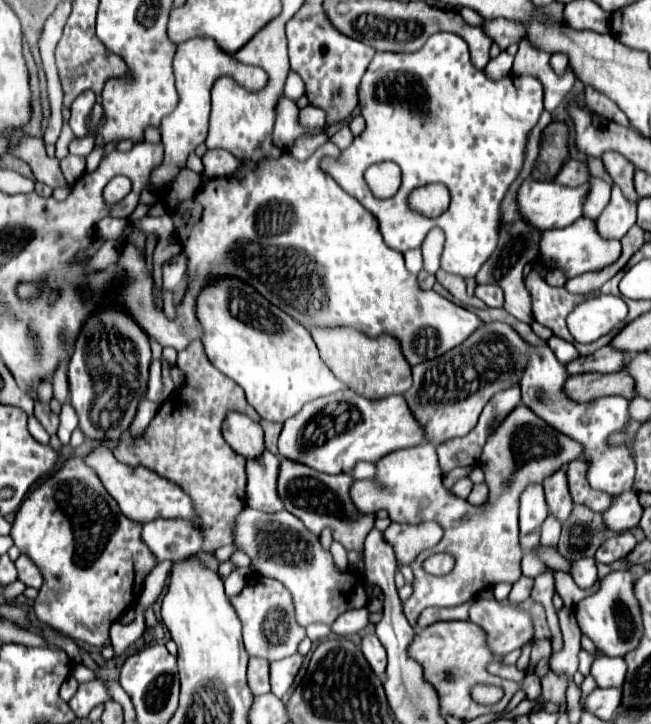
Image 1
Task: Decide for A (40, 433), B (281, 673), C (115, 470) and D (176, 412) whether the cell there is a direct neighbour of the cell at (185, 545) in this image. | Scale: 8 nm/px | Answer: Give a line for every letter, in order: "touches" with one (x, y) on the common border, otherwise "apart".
A: apart
B: apart
C: touches (170, 517)
D: touches (202, 537)

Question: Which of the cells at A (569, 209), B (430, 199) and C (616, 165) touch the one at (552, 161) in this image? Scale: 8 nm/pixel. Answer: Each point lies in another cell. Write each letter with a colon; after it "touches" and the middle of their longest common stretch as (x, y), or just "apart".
A: touches (540, 180)
B: apart
C: apart

